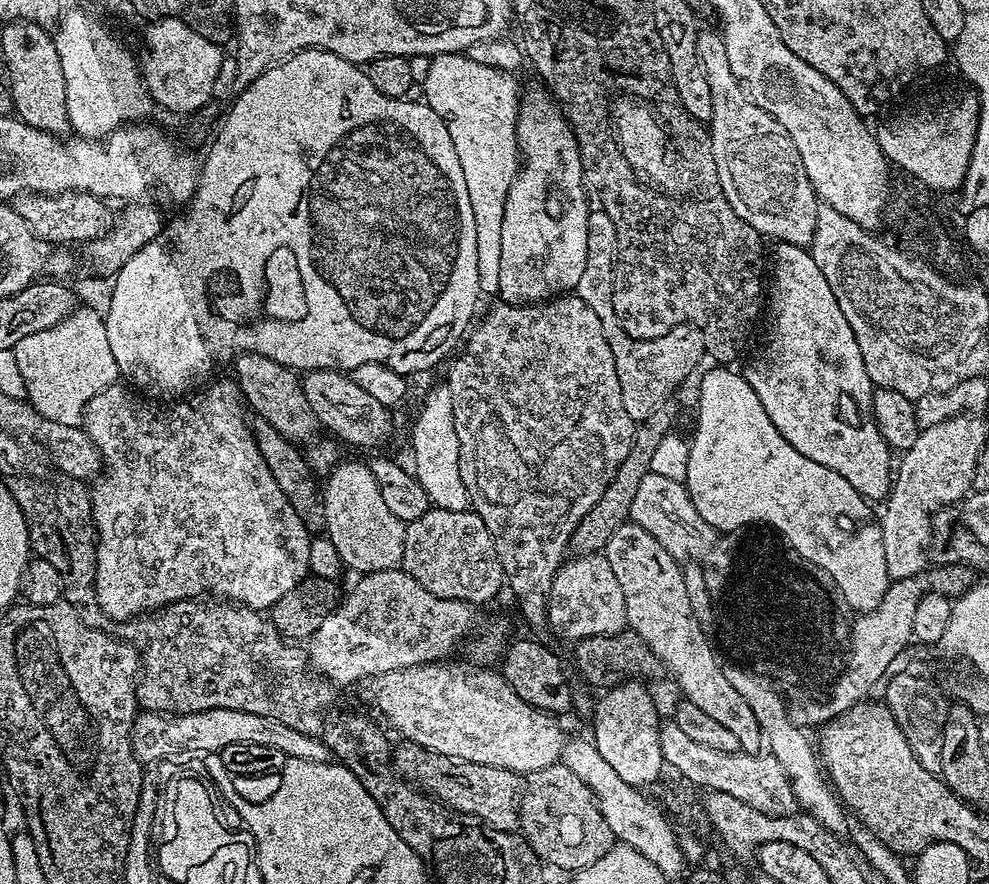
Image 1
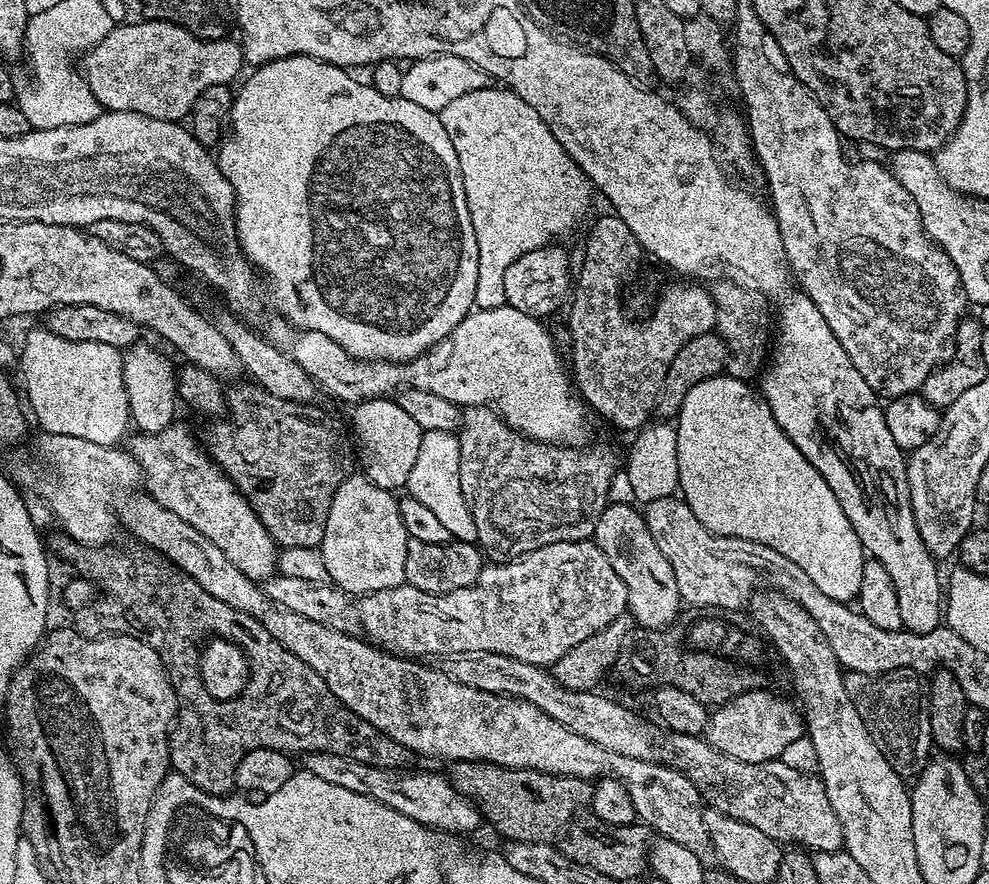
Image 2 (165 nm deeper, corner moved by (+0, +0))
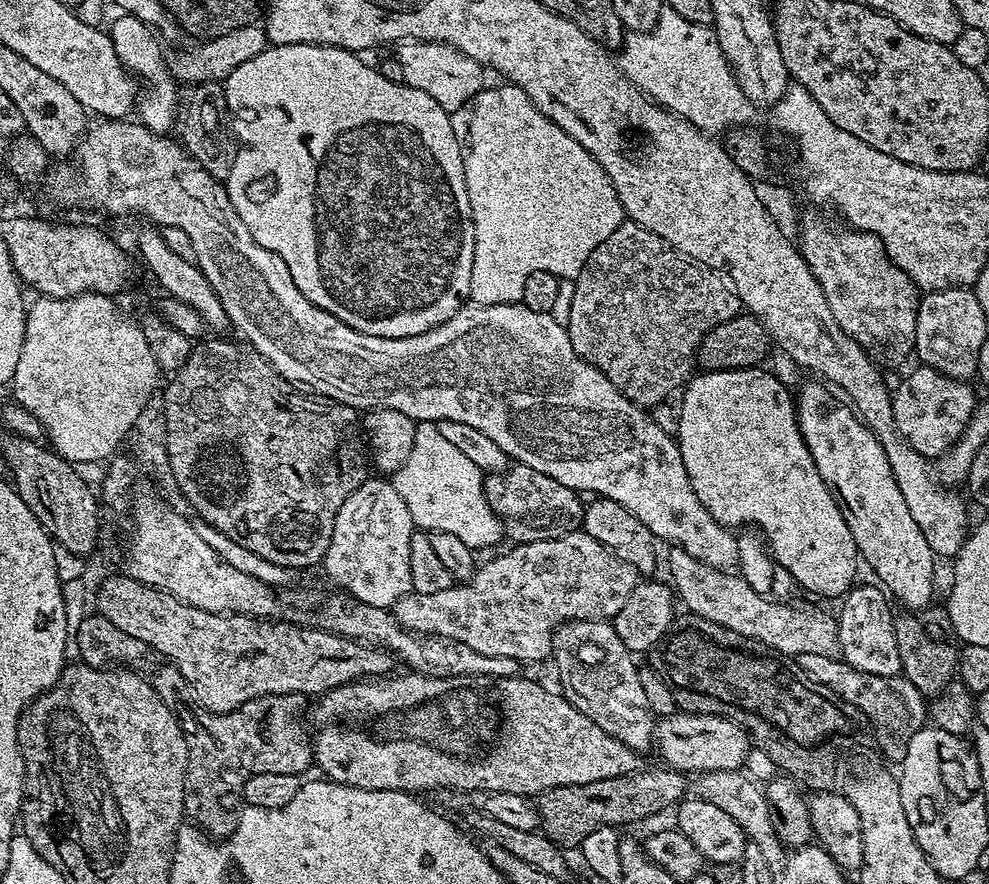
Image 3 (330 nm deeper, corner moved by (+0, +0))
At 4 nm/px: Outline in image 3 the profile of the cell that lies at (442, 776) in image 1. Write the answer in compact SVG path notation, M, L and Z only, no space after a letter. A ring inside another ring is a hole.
M638 770L627 776L606 778L589 784L575 784L566 788L553 788L539 797L538 811L543 835L561 850L579 849L580 843L594 830L632 824L647 816L675 809L685 799L685 777L674 770L643 772Z

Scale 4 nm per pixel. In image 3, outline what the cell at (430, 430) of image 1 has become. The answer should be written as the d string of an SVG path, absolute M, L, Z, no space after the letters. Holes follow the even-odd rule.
M422 424L417 427L408 460L393 475L392 483L419 529L452 534L464 546L479 552L504 536L500 520L485 501L483 477L470 458L443 438L439 427Z

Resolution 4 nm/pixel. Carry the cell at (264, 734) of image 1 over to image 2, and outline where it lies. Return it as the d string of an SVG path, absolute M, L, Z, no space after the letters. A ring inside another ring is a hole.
M328 753L307 755L304 762L305 769L315 777L353 791L354 794L361 794L362 797L373 798L374 801L397 810L398 814L404 814L424 827L448 834L460 834L456 832L470 832L482 824L481 814L473 801L453 787L441 773L438 775L434 772L416 772L417 770L404 768L386 769Z

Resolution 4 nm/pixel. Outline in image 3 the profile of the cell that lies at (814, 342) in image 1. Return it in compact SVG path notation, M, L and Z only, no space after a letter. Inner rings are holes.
M820 384L806 385L801 390L800 396L798 392L798 399L794 404L796 422L800 425L804 445L808 447L808 453L812 455L814 466L818 470L822 482L828 487L828 493L836 499L836 505L840 508L846 526L850 526L852 541L856 544L857 553L862 557L863 563L865 560L872 567L873 574L877 576L875 579L893 597L896 595L908 607L905 609L923 609L929 603L928 579L932 576L934 557L926 538L918 530L914 518L910 518L910 510L906 510L906 502L892 477L892 468L888 465L884 445L876 433L856 415L847 403L839 404L823 388L825 385Z

